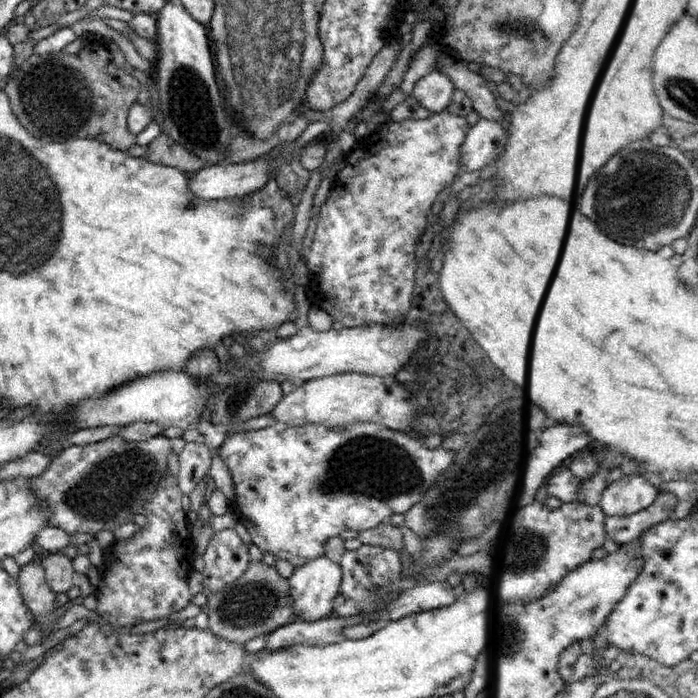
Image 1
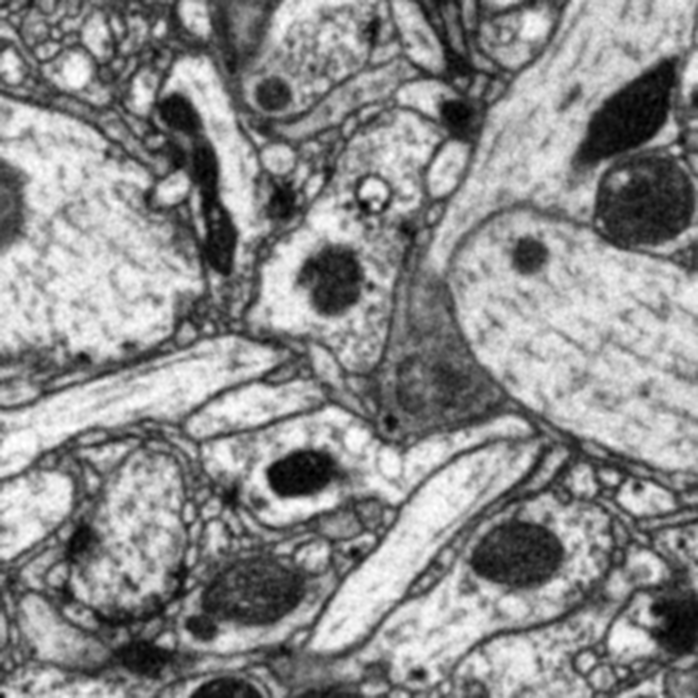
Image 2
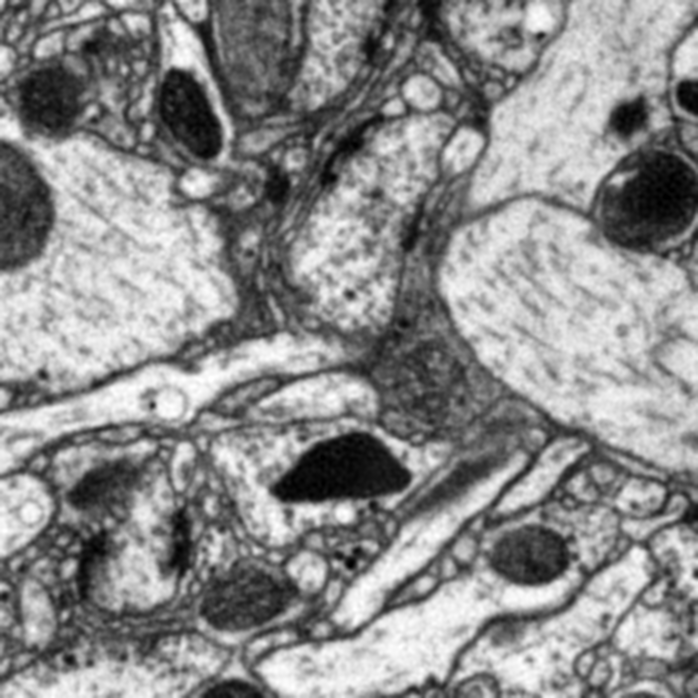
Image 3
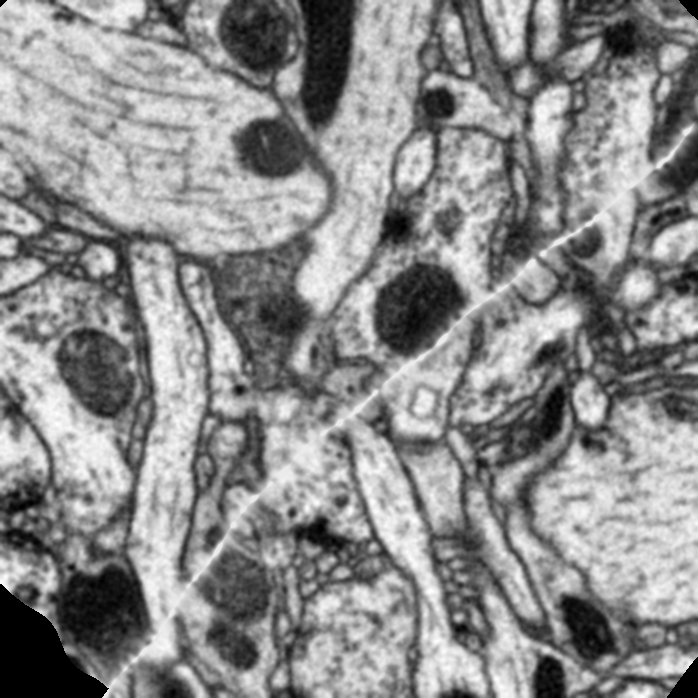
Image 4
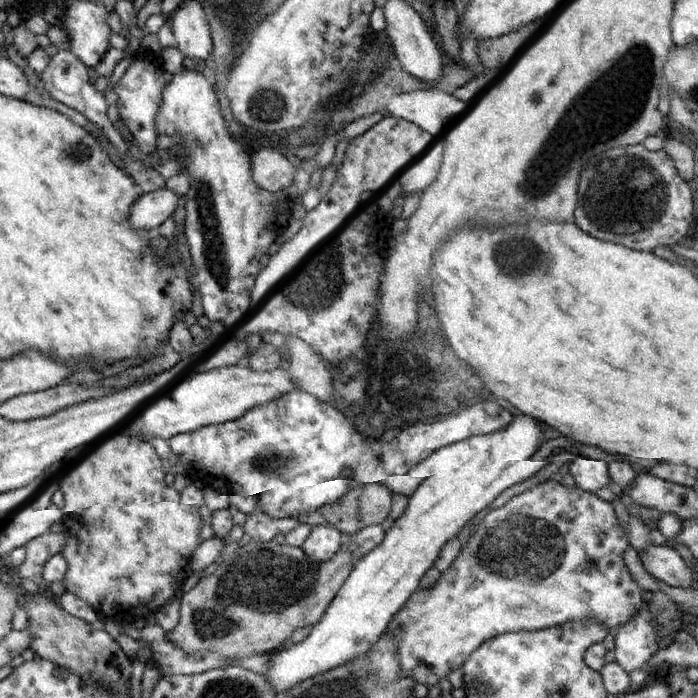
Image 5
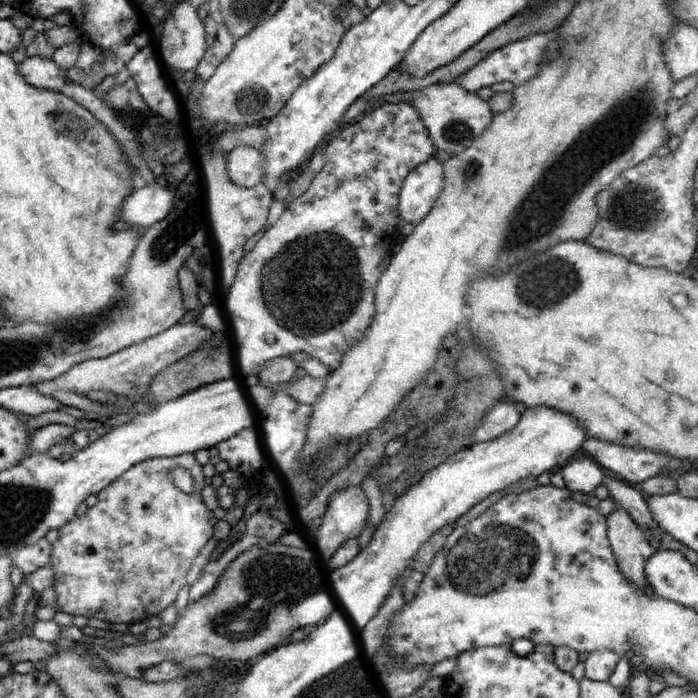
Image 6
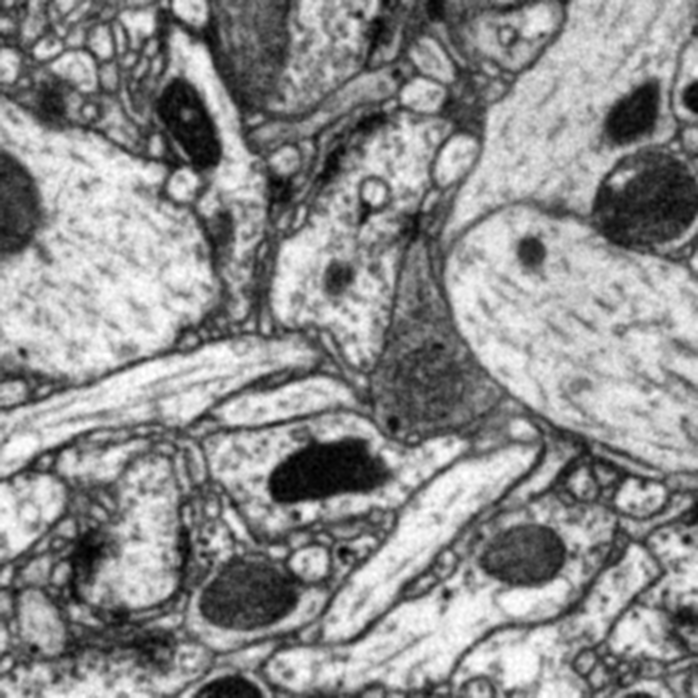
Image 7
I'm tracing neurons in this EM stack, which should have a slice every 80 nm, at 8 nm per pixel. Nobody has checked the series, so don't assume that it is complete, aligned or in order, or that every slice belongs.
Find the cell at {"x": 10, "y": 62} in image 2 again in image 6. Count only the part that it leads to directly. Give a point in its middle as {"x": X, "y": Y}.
{"x": 40, "y": 72}

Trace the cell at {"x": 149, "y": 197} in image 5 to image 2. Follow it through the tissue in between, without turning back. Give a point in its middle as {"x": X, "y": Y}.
{"x": 172, "y": 190}

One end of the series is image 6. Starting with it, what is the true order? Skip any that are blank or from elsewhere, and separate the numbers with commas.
6, 4, 5, 2, 7, 3, 1

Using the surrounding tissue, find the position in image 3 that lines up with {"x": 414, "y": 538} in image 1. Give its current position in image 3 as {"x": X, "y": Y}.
{"x": 398, "y": 534}

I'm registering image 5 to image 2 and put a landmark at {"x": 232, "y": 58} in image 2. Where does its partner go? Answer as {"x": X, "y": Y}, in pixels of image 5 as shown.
{"x": 228, "y": 68}

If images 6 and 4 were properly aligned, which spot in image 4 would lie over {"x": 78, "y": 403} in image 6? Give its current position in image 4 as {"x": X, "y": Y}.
{"x": 495, "y": 594}

